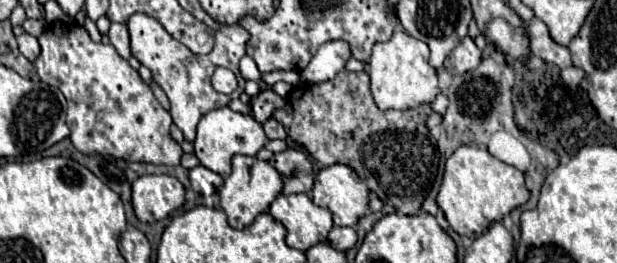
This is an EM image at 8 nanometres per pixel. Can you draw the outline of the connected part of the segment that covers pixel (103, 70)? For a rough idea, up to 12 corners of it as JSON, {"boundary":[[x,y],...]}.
{"boundary":[[84,26],[34,60],[82,154],[178,166],[172,118]]}

